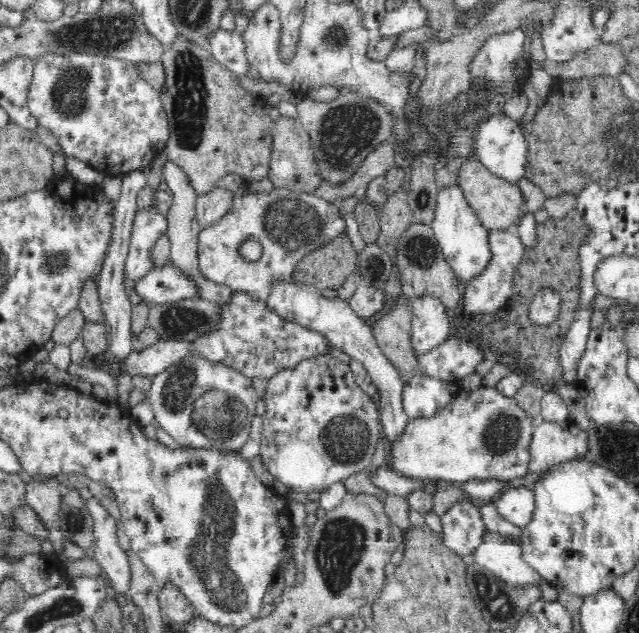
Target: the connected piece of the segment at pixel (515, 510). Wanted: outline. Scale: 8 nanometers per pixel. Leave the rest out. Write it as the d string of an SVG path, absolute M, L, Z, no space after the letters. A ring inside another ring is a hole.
M513 486L493 501L497 514L517 528L523 530L533 521L536 499L531 488Z

